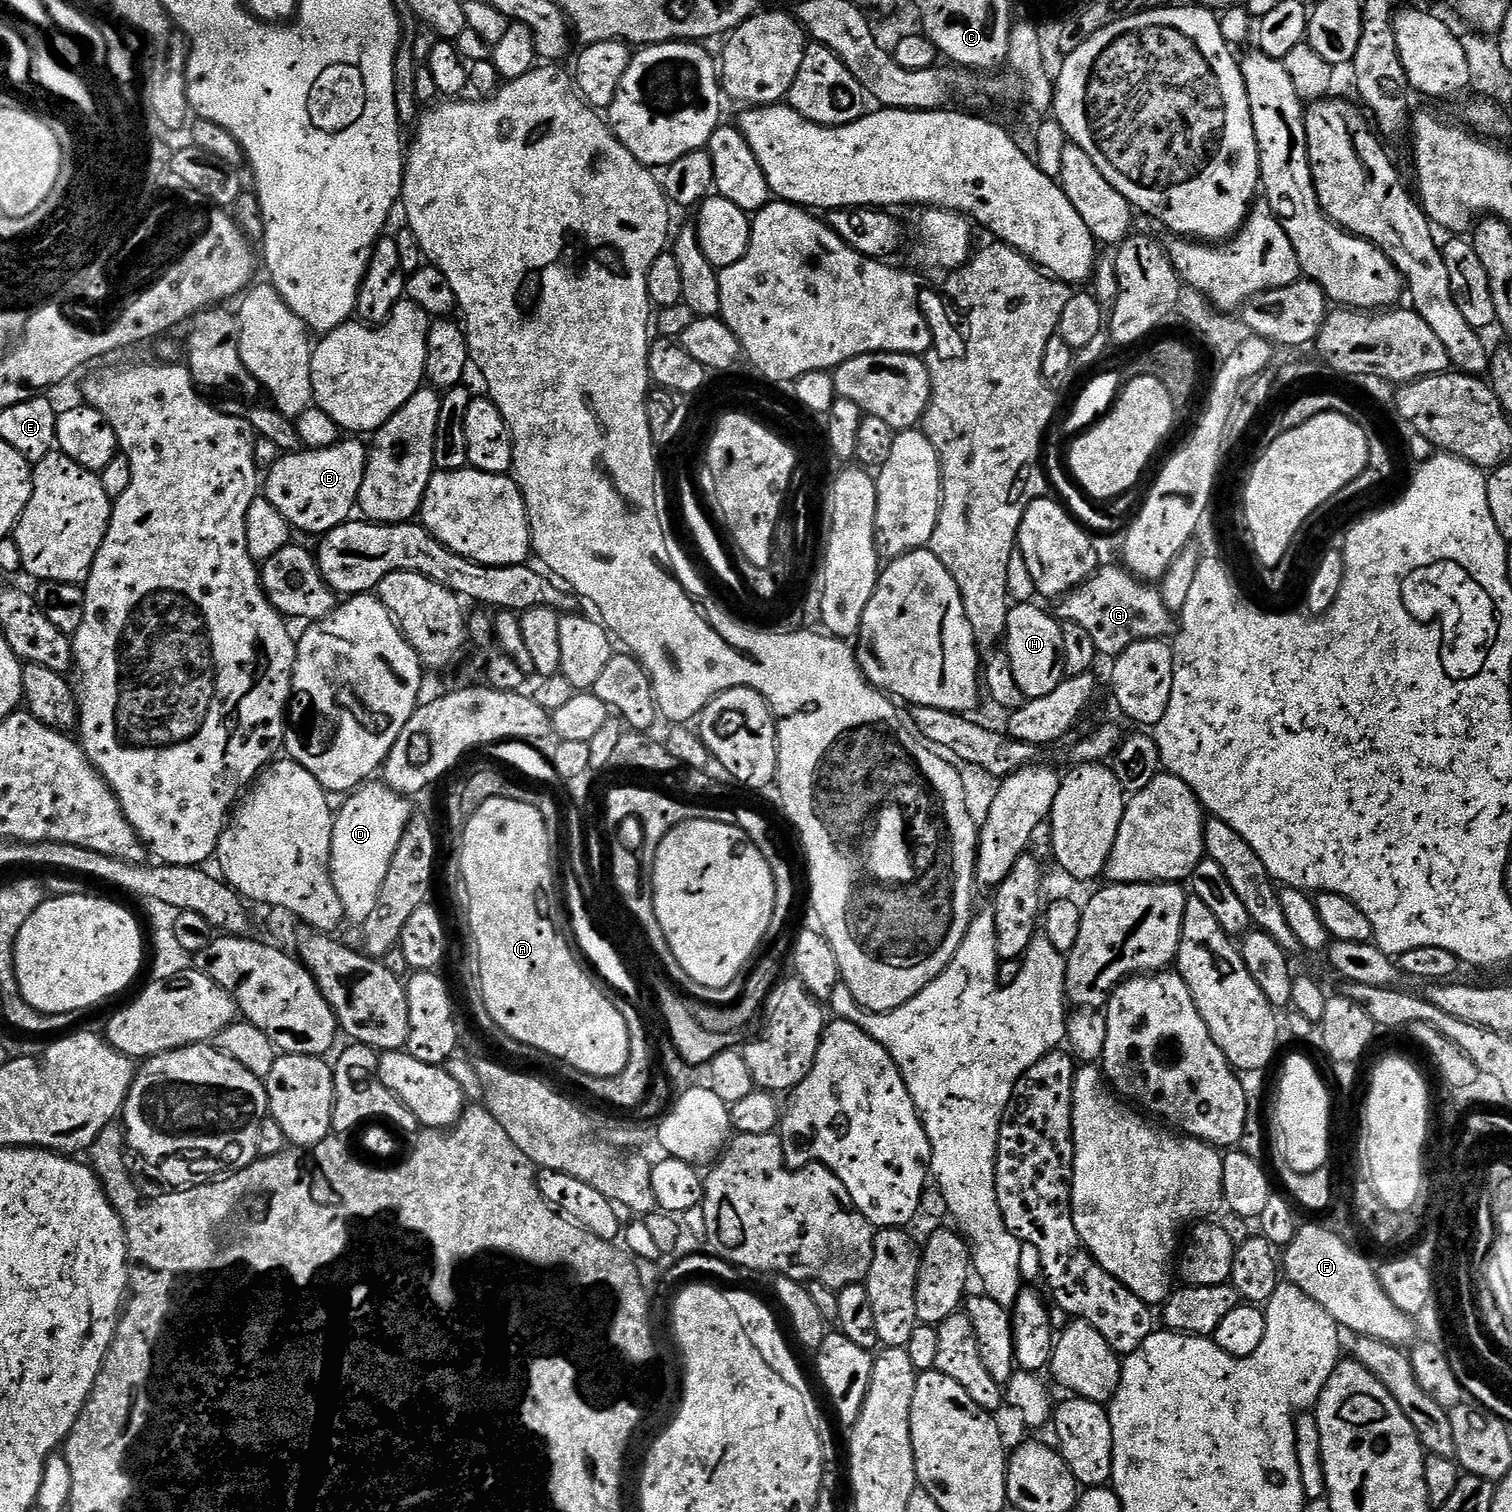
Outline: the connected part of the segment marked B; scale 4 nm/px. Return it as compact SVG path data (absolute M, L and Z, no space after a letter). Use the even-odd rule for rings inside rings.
M341 438L334 446L329 448L314 448L301 452L290 452L281 455L274 467L267 469L266 479L262 484L263 495L279 510L289 525L300 532L309 532L315 538L323 537L325 532L334 530L339 524L345 524L353 515L357 507L362 478L366 474L369 449L360 438Z

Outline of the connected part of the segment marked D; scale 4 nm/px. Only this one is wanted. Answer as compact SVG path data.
M365 782L355 789L332 821L332 881L334 890L338 890L338 898L342 898L344 914L349 921L363 922L369 914L374 914L378 890L382 890L382 882L386 882L386 870L390 870L394 850L398 850L398 842L414 815L413 801L407 795L396 793L384 782L376 783Z

